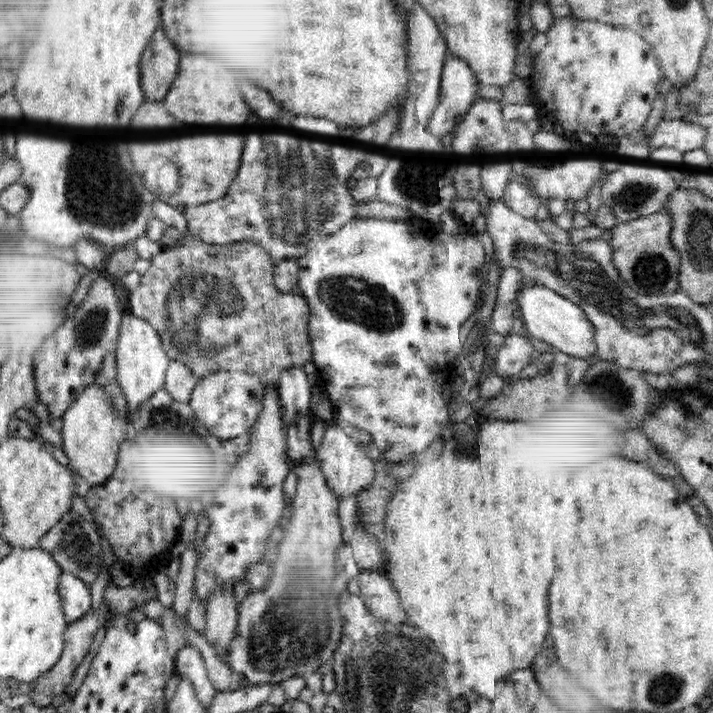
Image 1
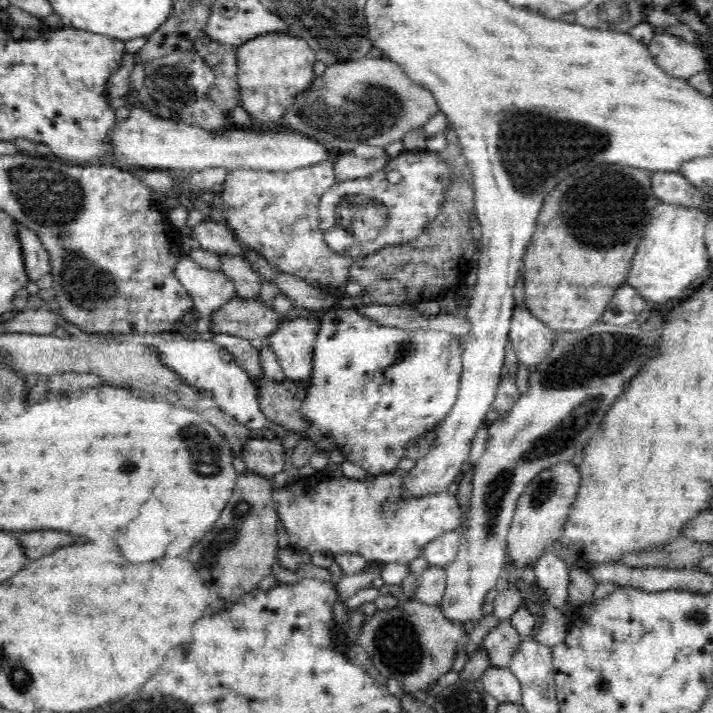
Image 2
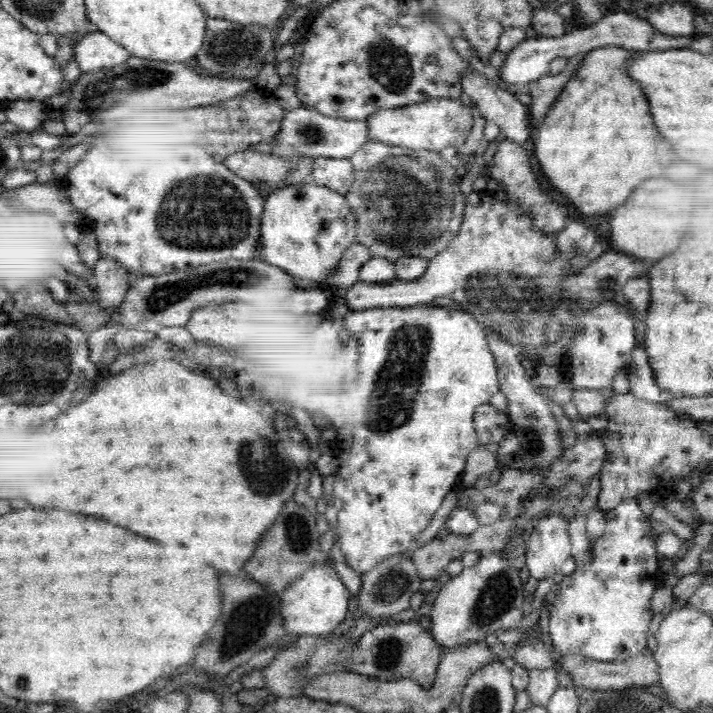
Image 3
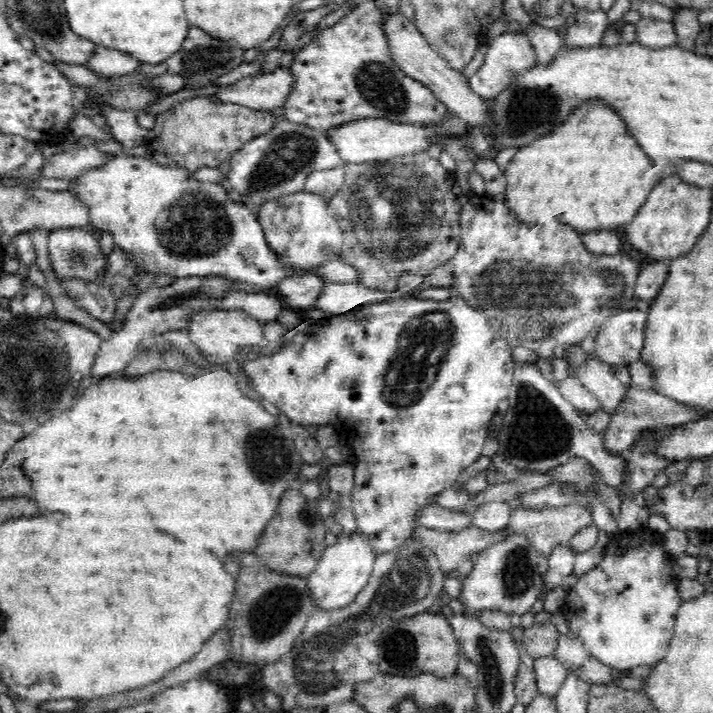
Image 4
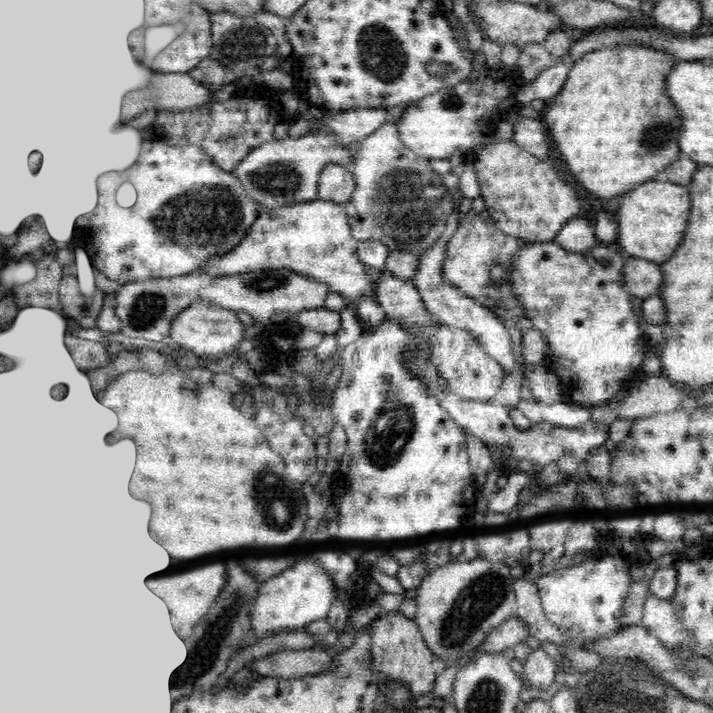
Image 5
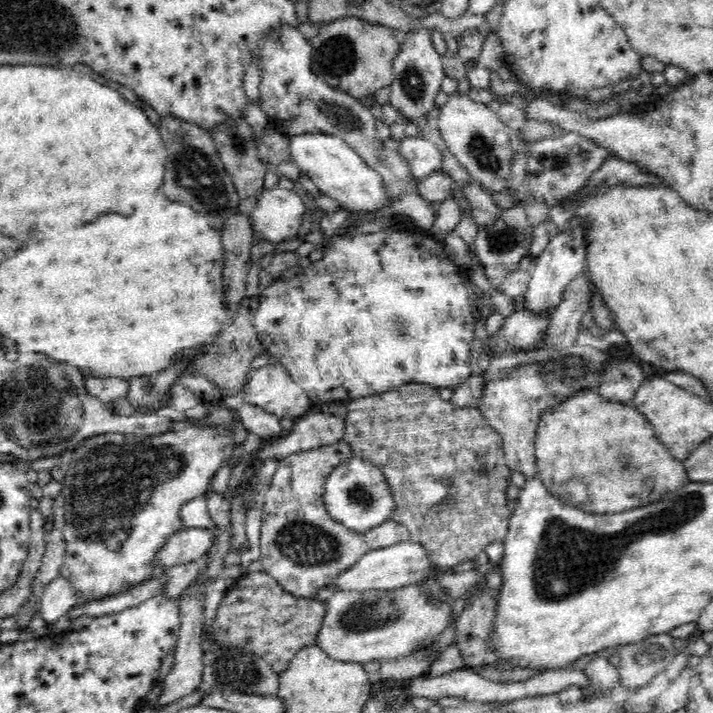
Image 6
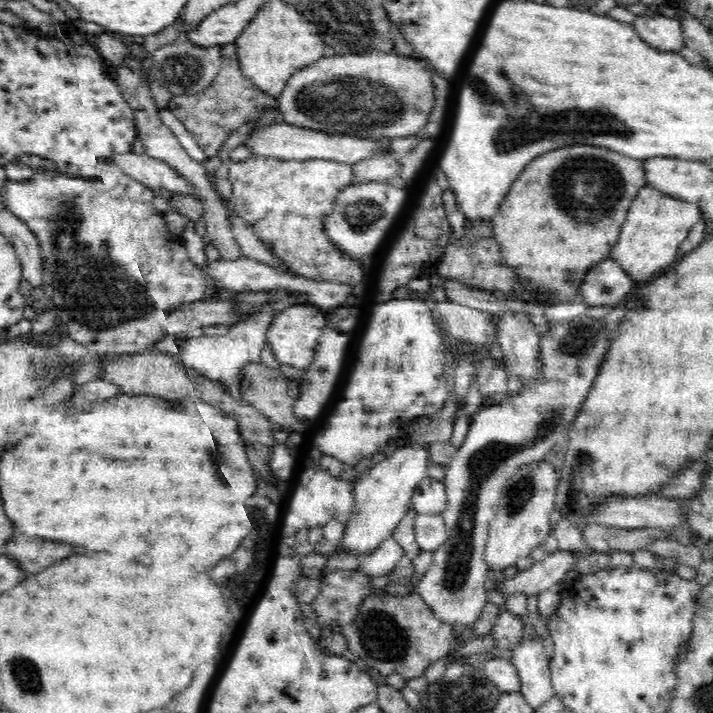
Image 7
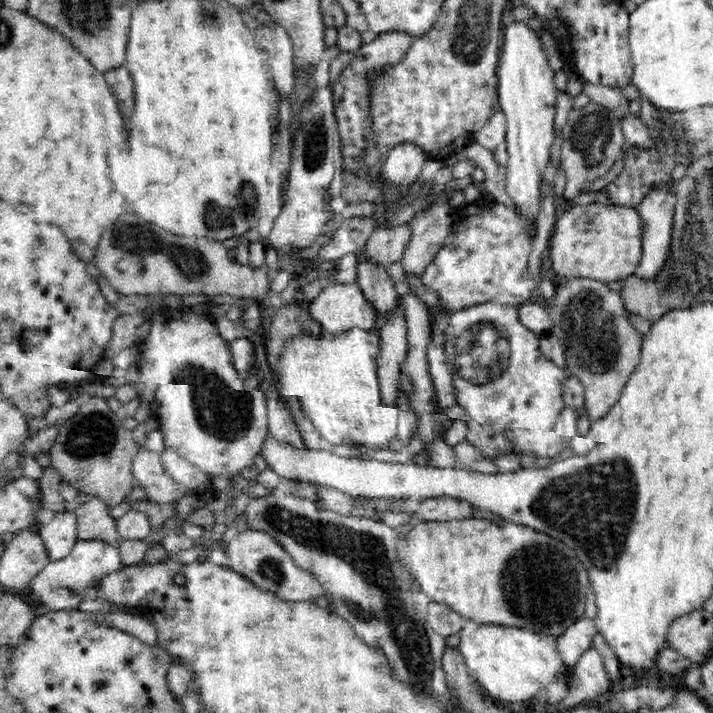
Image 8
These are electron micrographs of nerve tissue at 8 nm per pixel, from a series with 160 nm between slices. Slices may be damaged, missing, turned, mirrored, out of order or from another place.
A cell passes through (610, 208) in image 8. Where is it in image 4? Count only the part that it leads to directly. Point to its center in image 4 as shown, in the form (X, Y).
(244, 11)

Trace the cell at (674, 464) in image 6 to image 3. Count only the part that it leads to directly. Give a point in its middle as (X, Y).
(598, 145)

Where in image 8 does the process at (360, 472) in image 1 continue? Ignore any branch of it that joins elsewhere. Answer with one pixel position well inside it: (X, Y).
(338, 308)

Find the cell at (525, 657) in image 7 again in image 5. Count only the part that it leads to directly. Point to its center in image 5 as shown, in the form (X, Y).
(565, 706)

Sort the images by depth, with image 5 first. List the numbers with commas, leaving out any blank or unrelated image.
5, 3, 4, 1, 6, 7, 2, 8

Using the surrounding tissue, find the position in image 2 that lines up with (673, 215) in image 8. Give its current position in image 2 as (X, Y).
(263, 14)

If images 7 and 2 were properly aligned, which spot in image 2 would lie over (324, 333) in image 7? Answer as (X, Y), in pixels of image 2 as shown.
(308, 335)

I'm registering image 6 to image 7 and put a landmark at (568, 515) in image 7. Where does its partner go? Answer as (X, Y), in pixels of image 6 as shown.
(541, 146)

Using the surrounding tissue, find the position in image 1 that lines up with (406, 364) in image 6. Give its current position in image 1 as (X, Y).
(337, 308)

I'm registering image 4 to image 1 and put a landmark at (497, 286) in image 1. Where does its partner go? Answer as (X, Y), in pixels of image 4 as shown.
(401, 495)

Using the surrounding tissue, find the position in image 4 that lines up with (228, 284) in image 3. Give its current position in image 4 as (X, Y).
(215, 290)

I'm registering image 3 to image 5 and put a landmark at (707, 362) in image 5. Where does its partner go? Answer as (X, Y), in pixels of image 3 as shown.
(705, 350)

